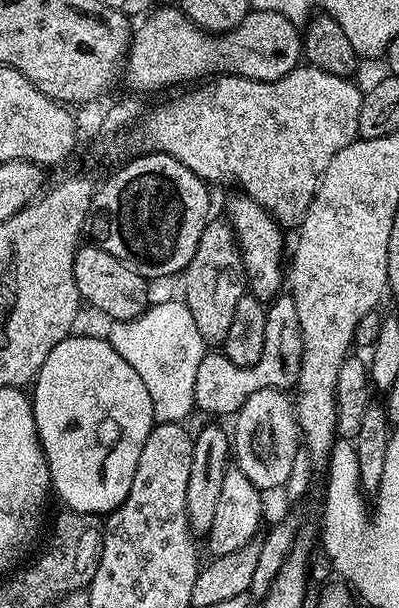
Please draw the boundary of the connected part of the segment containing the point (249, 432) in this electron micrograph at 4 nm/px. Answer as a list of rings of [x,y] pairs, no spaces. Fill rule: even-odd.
[[[263,388],[252,393],[235,415],[237,423],[231,426],[231,450],[236,465],[255,484],[255,488],[268,492],[284,487],[287,476],[291,476],[291,464],[299,449],[299,431],[294,403],[285,390]]]

